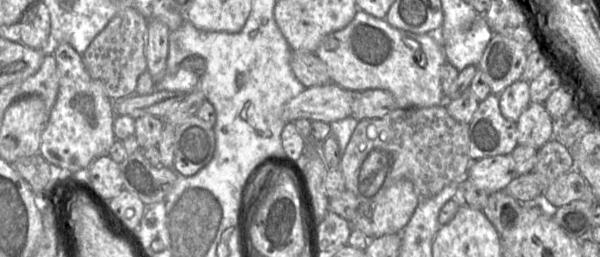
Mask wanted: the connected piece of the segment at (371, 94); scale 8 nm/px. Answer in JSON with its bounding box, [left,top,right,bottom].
[352,89,397,121]

